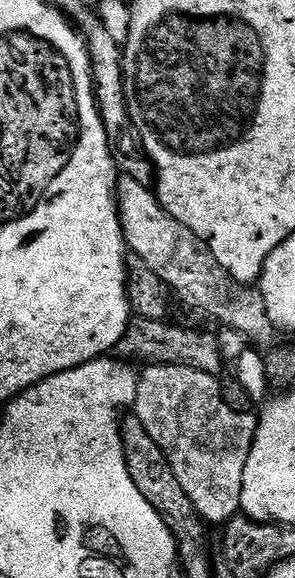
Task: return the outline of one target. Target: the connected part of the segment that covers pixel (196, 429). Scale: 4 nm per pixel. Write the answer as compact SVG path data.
M147 365L144 370L135 396L134 416L145 423L145 431L153 435L153 443L157 443L157 447L161 447L161 451L169 459L169 467L173 467L177 483L185 487L185 495L189 495L193 507L202 515L203 520L212 526L226 526L228 521L240 516L243 507L241 491L245 467L249 463L255 432L259 426L256 414L234 409L223 394L220 378L214 373L184 365Z

